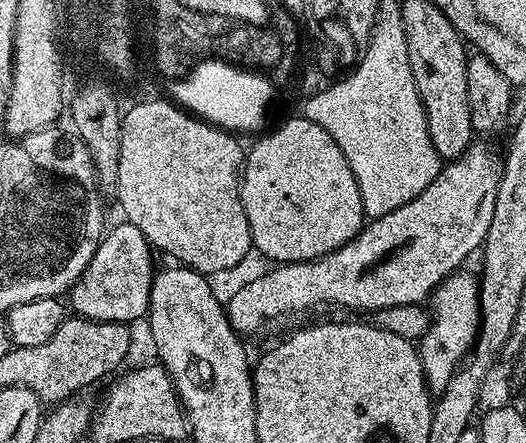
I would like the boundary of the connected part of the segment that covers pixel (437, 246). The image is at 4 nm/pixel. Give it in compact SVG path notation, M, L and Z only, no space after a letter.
M474 141L463 153L456 159L445 162L440 168L438 177L434 177L434 181L430 181L430 185L426 185L426 189L422 189L422 193L418 193L418 197L414 197L410 201L406 201L406 205L402 205L398 209L394 209L390 213L386 213L382 217L372 219L363 229L356 234L346 245L342 245L338 249L334 249L325 255L319 255L316 259L310 261L302 261L301 263L281 263L273 266L273 271L268 271L265 275L260 275L257 279L252 279L249 283L244 283L232 295L232 300L227 300L226 310L228 312L228 320L230 325L241 336L256 335L259 331L264 331L268 327L268 323L276 323L279 319L284 319L287 315L292 315L295 311L308 311L311 307L320 307L323 303L329 303L332 307L345 307L348 311L369 311L375 313L382 309L388 309L391 306L404 306L414 304L423 304L425 300L435 291L436 286L442 280L451 275L453 271L459 270L471 257L472 254L479 252L484 246L484 238L490 229L490 225L494 221L494 201L498 201L498 185L502 174L502 155L496 152L494 148L487 147L480 141Z

